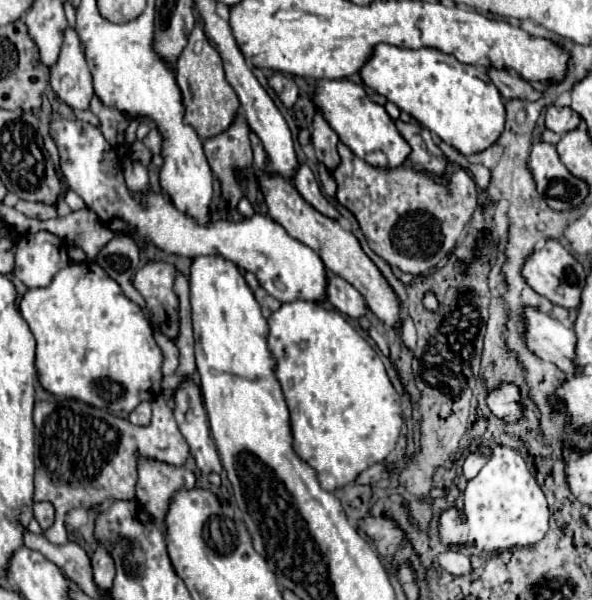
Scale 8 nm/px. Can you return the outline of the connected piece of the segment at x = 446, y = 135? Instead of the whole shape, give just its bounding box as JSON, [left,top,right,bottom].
[361,43,505,155]

